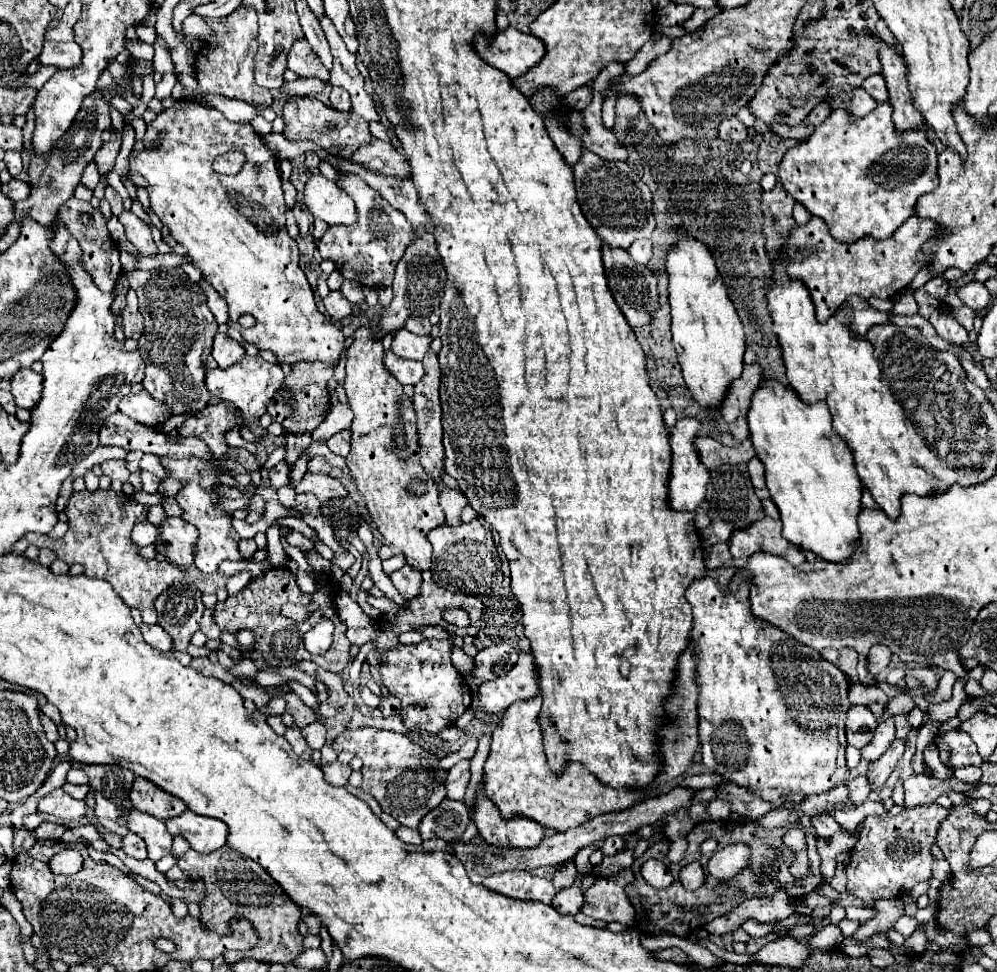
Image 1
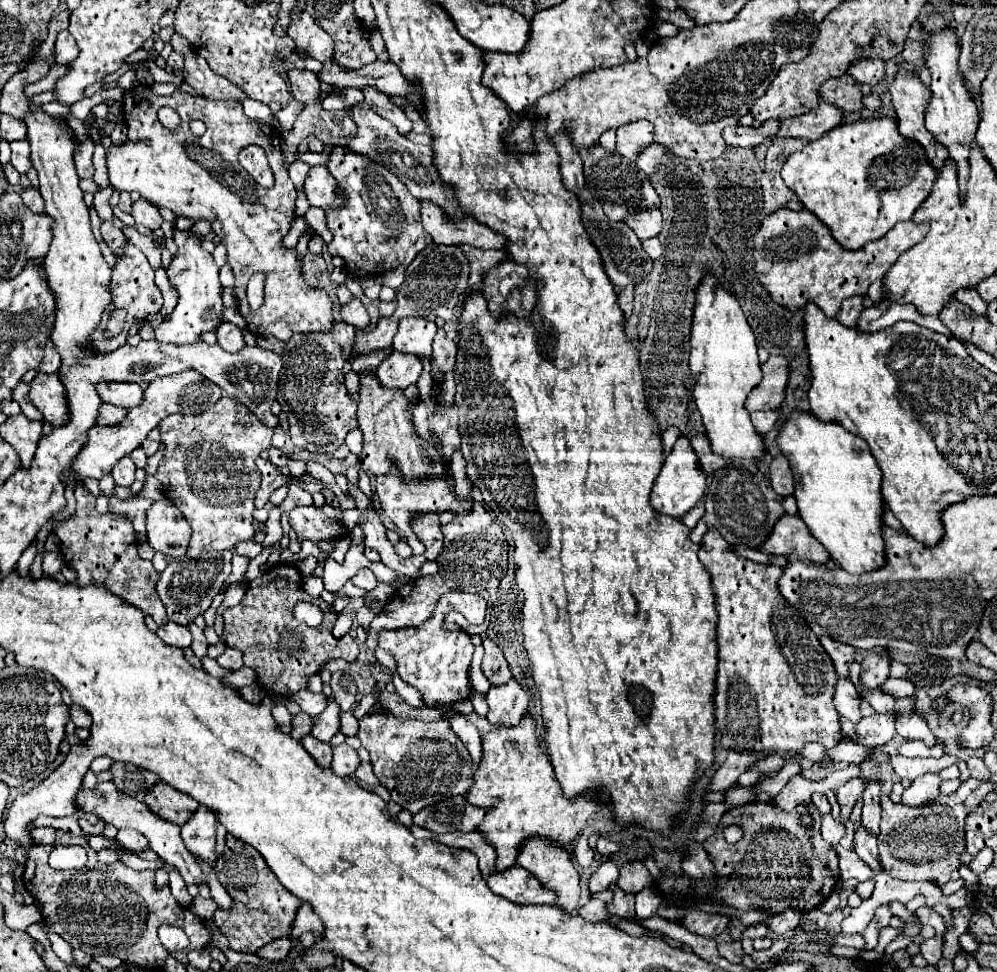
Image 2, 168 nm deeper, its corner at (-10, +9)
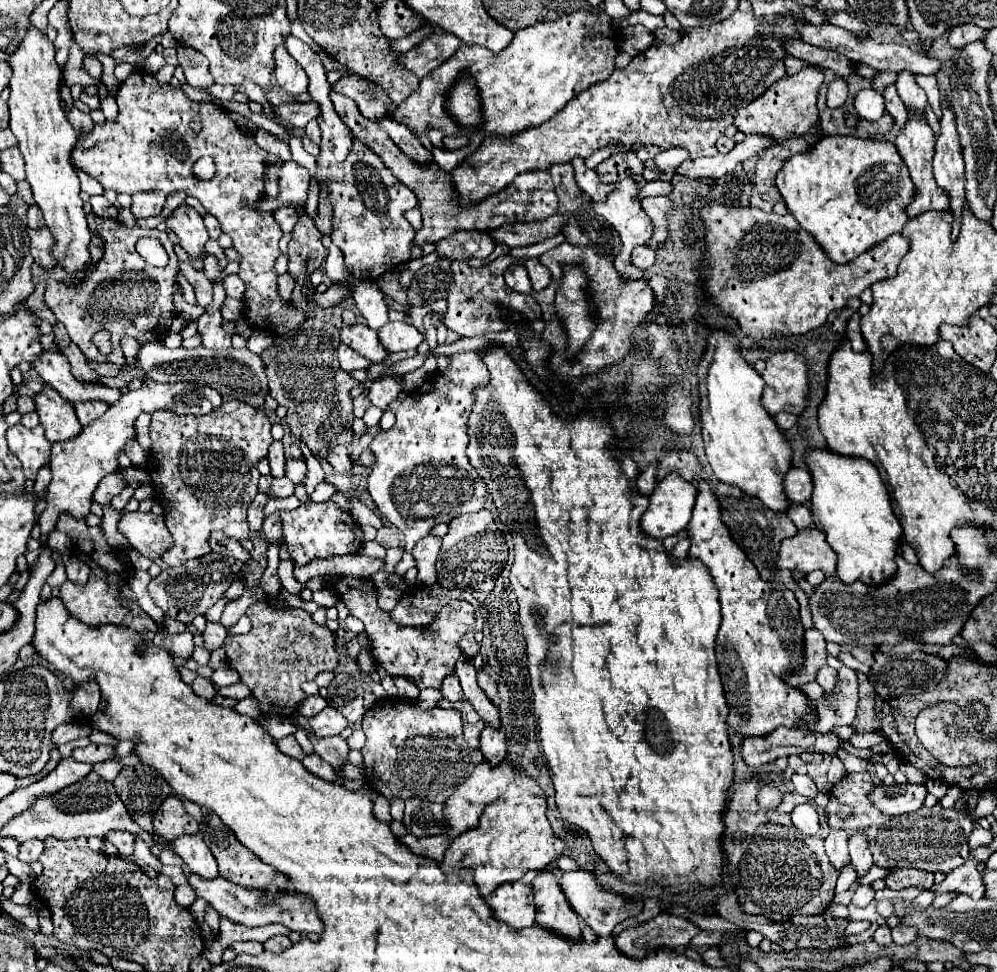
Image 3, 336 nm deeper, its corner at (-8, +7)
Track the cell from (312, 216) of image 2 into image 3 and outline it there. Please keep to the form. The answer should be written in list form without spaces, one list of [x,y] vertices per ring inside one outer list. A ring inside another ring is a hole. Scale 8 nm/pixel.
[[[280,206],[280,208],[276,208],[276,210],[272,212],[272,216],[274,216],[274,220],[278,222],[278,226],[282,228],[284,234],[288,234],[288,232],[294,228],[294,224],[296,224],[296,210],[294,210],[294,208]]]

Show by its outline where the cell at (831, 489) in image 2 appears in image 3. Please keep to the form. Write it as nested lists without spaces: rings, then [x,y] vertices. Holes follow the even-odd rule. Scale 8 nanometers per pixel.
[[[808,452],[808,470],[814,476],[814,496],[810,510],[818,530],[826,532],[826,542],[838,554],[838,578],[844,584],[856,580],[866,586],[882,586],[896,574],[896,554],[900,552],[902,526],[892,512],[890,494],[874,464],[862,458],[848,458],[836,452]]]

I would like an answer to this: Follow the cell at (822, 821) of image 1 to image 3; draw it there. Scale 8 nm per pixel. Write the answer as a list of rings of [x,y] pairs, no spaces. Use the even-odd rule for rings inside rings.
[[[794,774],[794,776],[792,776],[792,784],[794,784],[794,790],[796,790],[798,794],[802,794],[802,796],[806,796],[806,798],[810,798],[810,800],[818,794],[816,784],[812,782],[812,778],[810,778],[810,776]]]

